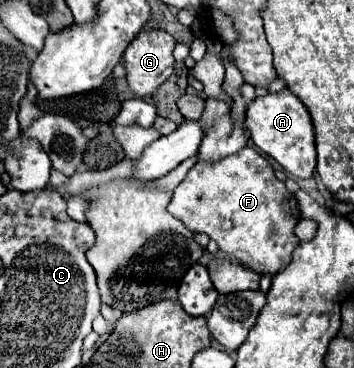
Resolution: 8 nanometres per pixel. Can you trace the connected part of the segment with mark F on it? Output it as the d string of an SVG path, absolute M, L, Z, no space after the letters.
M248 146L216 164L196 162L174 190L168 212L182 220L188 230L208 234L218 242L220 250L232 254L236 260L258 274L276 274L286 268L286 264L292 260L294 248L300 244L300 240L294 236L294 226L300 220L300 210L294 194L290 194L284 182L274 176L272 166L254 148Z

